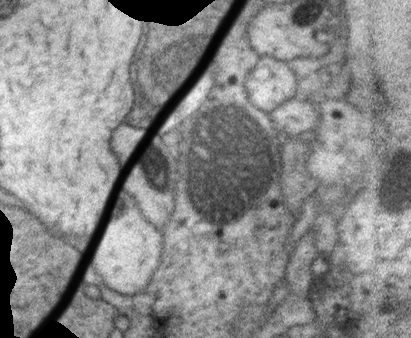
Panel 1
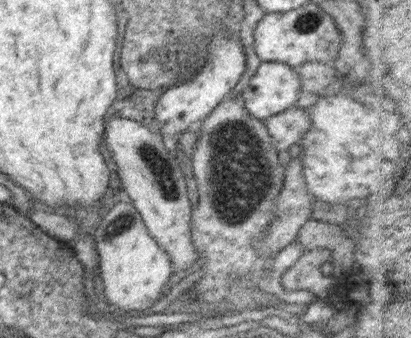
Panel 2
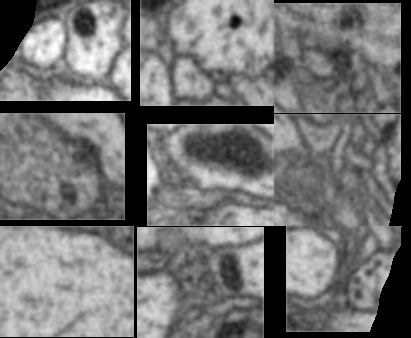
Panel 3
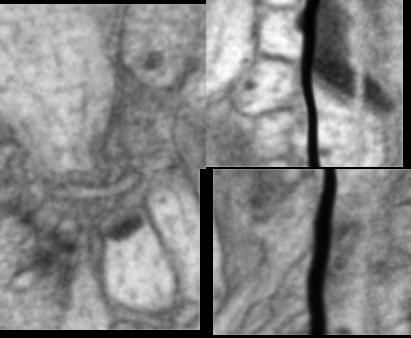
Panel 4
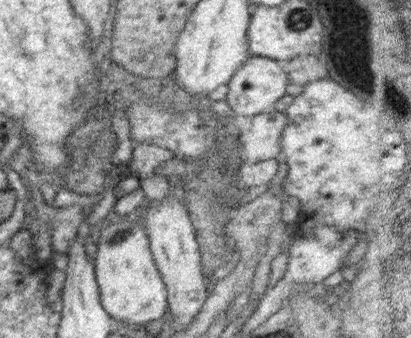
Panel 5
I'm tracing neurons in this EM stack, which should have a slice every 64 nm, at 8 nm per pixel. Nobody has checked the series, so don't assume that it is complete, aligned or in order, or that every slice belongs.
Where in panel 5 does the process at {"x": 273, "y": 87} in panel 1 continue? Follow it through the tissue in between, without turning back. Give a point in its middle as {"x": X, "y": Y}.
{"x": 254, "y": 89}

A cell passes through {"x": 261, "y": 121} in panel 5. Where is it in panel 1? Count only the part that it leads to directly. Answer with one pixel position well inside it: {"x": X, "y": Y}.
{"x": 298, "y": 116}

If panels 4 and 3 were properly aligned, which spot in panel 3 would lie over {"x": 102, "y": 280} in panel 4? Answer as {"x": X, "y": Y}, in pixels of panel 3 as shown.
{"x": 303, "y": 298}

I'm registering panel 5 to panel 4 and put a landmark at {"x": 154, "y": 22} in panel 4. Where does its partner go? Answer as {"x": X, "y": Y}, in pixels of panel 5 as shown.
{"x": 143, "y": 17}

